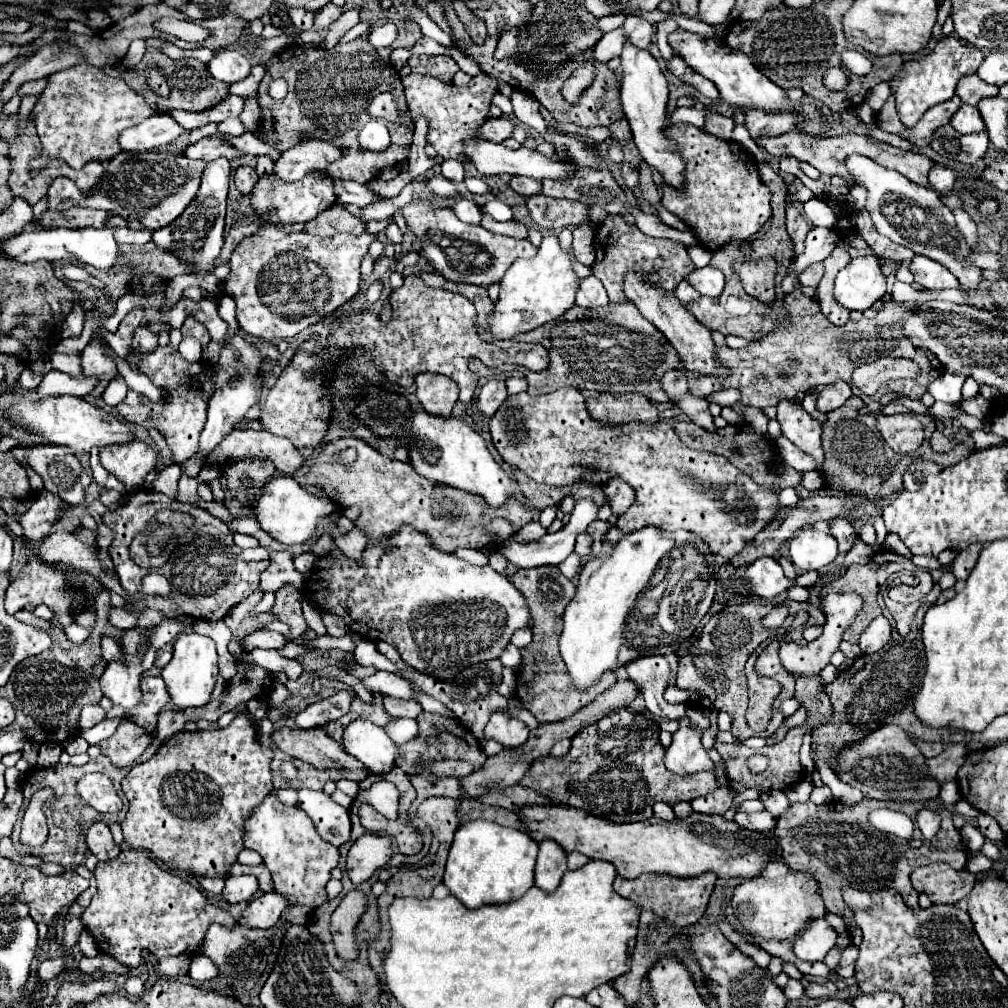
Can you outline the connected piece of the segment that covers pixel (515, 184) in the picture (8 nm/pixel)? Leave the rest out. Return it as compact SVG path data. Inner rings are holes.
M512 176L510 180L510 188L514 192L518 192L520 196L532 196L532 194L538 194L542 190L542 182L540 180L532 180L532 178L526 178L526 176Z

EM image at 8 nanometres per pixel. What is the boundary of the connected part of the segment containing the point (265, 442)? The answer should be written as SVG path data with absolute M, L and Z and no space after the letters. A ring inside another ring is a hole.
M232 430L228 436L224 436L224 440L214 450L210 450L204 456L204 466L210 464L216 468L222 468L238 460L262 460L262 462L270 460L276 466L276 470L284 474L294 474L304 464L298 450L286 438L278 438L266 430Z

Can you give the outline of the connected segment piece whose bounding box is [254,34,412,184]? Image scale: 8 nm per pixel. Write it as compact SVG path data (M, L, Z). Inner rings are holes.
M362 34L356 40L352 40L348 46L336 46L332 50L326 48L294 48L294 52L280 52L276 54L270 64L268 72L260 82L260 114L262 120L258 124L258 130L254 132L260 140L274 146L276 150L284 152L298 144L306 136L322 136L324 140L338 140L338 144L346 144L350 152L338 164L330 164L328 174L332 178L340 180L356 180L356 182L370 182L378 178L378 174L398 164L400 160L406 160L410 154L410 142L412 142L412 124L404 124L404 130L390 130L392 134L392 146L398 146L398 158L394 158L394 152L388 150L384 154L370 154L362 152L358 148L356 132L362 128L362 122L368 122L370 116L366 112L368 100L378 92L390 92L398 96L396 100L404 104L404 92L400 84L398 72L392 68L390 60L384 58L332 58L334 54L360 54L370 52L372 46L368 46L368 36ZM276 78L284 78L288 82L288 94L282 100L274 100L268 94L268 84Z

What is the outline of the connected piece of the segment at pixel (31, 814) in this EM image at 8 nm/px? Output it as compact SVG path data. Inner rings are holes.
M38 788L34 796L30 798L24 818L22 818L22 830L20 830L20 846L24 850L40 848L46 844L46 816L44 816L44 804L54 798L52 788Z

